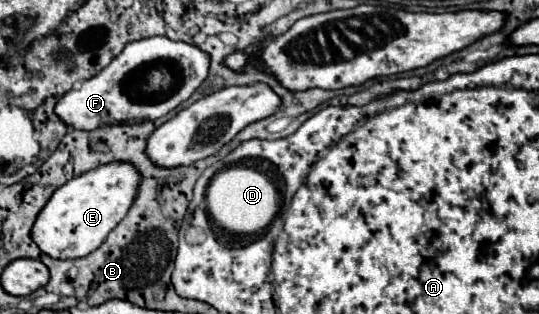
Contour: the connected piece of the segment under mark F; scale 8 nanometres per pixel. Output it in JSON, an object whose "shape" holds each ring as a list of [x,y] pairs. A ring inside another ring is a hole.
{"shape":[[[165,36],[145,38],[127,44],[125,50],[117,58],[113,58],[113,62],[107,68],[103,68],[93,78],[85,80],[79,88],[69,90],[57,102],[55,112],[65,124],[77,130],[95,130],[105,124],[119,124],[129,120],[131,122],[155,120],[177,108],[181,102],[185,102],[201,86],[207,74],[209,74],[209,54],[199,46],[187,42],[173,42]],[[153,62],[177,62],[177,66],[181,66],[181,86],[177,86],[177,90],[173,90],[173,94],[169,94],[165,102],[149,102],[149,98],[145,98],[145,102],[137,102],[137,98],[129,98],[129,94],[125,94],[125,78],[129,78],[129,74],[133,74],[137,66],[153,66]]]}

